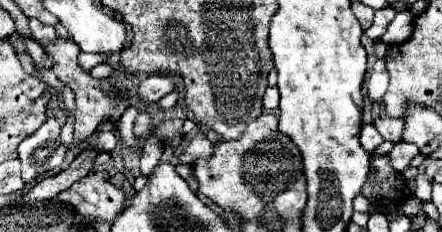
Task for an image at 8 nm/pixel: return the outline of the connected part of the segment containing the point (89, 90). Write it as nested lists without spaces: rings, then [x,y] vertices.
[[[30,19],[30,33],[32,33],[32,37],[42,45],[44,53],[52,59],[52,71],[56,73],[56,77],[58,77],[62,83],[66,83],[66,85],[74,91],[74,95],[76,95],[76,123],[74,123],[74,129],[76,129],[74,139],[76,139],[76,141],[82,141],[82,139],[86,139],[88,135],[92,135],[100,121],[118,117],[118,115],[120,115],[118,111],[124,111],[124,109],[126,109],[126,103],[116,97],[114,85],[112,85],[108,79],[96,81],[96,79],[92,79],[88,73],[84,73],[84,71],[78,67],[76,57],[78,57],[80,49],[78,49],[78,45],[76,45],[74,41],[60,37],[60,35],[54,31],[54,27],[42,25],[38,19]]]

